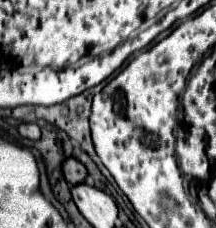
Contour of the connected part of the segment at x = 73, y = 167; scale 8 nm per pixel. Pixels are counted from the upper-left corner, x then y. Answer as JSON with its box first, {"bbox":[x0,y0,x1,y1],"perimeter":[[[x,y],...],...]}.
{"bbox":[63,158,87,186],"perimeter":[[[67,158],[63,162],[63,176],[65,180],[71,184],[71,186],[77,186],[77,184],[83,184],[85,178],[87,178],[87,168],[75,160],[75,158]]]}

